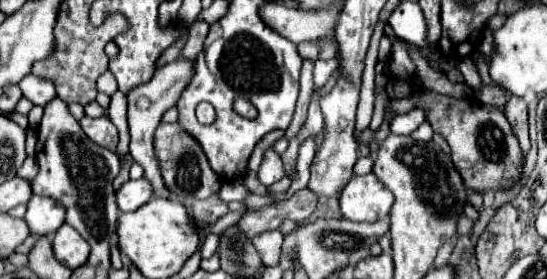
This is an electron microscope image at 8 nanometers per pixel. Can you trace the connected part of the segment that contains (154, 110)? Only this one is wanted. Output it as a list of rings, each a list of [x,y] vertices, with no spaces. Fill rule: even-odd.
[[[178,58],[162,68],[158,68],[154,72],[154,76],[132,88],[126,96],[128,96],[128,128],[130,128],[130,154],[132,158],[142,164],[144,168],[144,176],[152,182],[154,186],[154,194],[158,196],[164,196],[166,198],[166,186],[164,182],[160,182],[160,168],[156,166],[156,156],[152,154],[152,134],[156,130],[156,126],[160,124],[160,118],[162,114],[174,106],[176,98],[180,98],[184,86],[188,84],[188,76],[192,76],[192,60],[186,60],[186,58]]]

